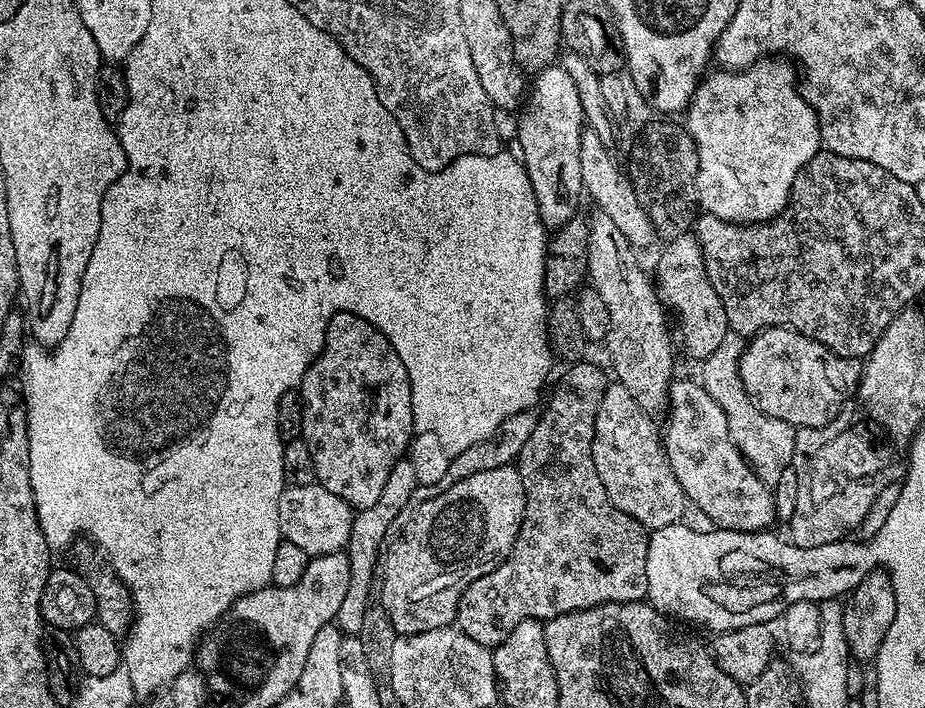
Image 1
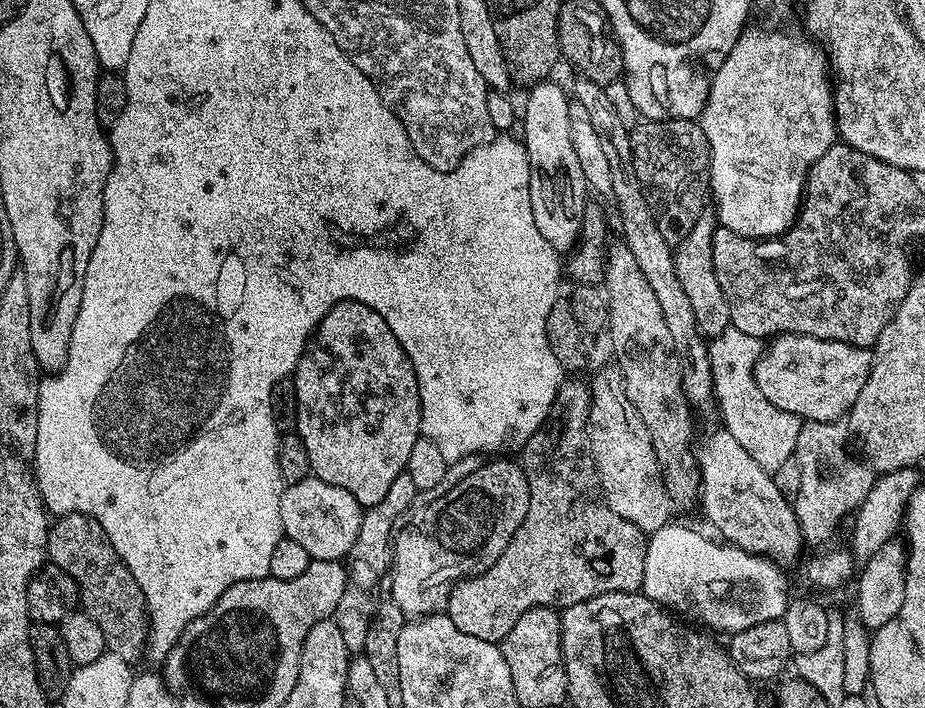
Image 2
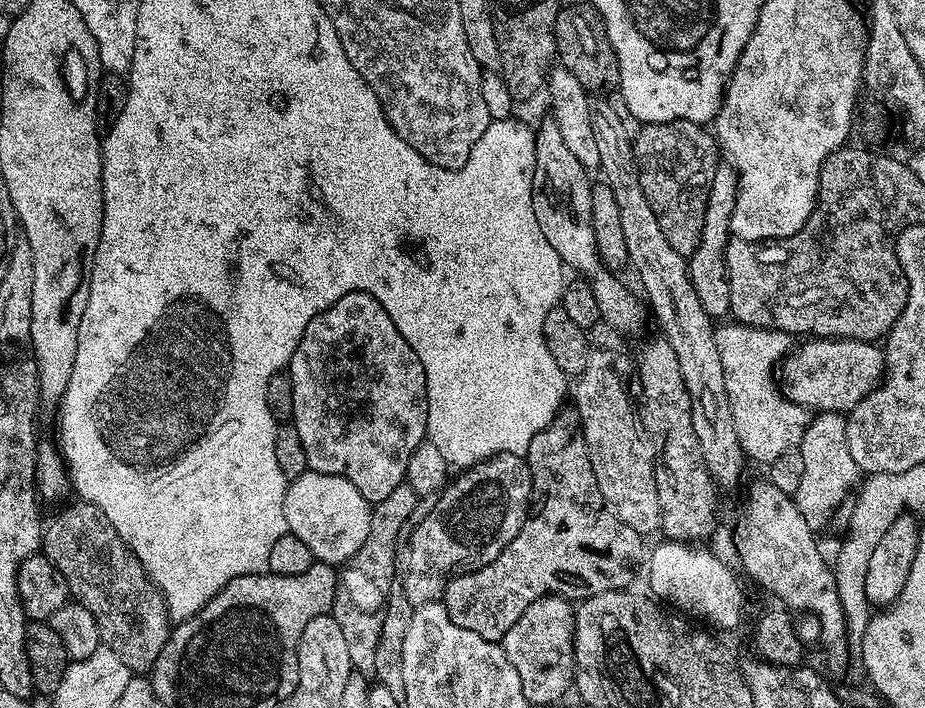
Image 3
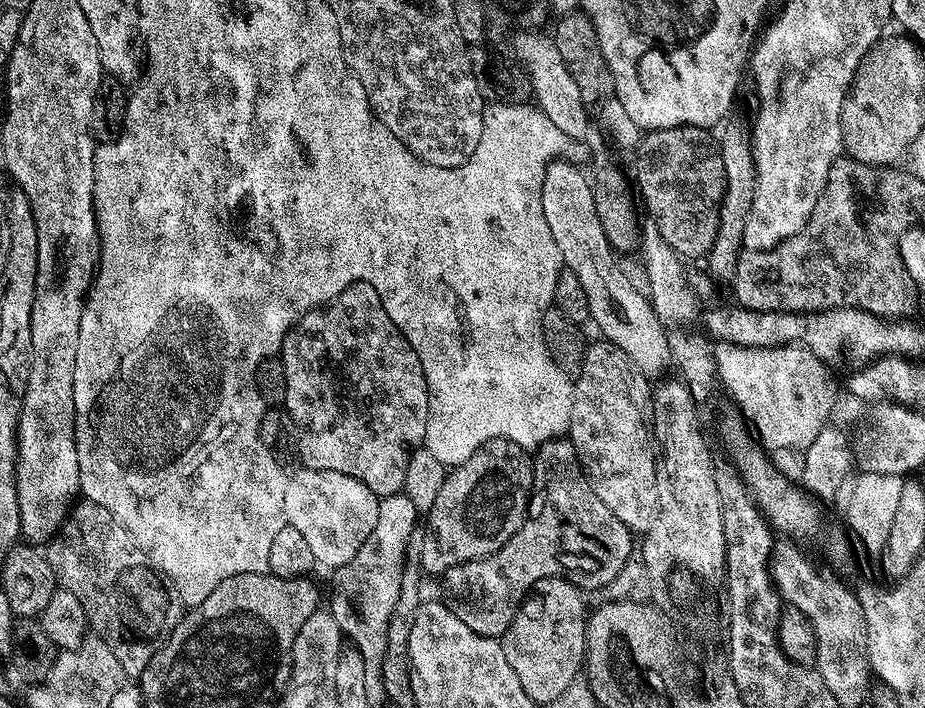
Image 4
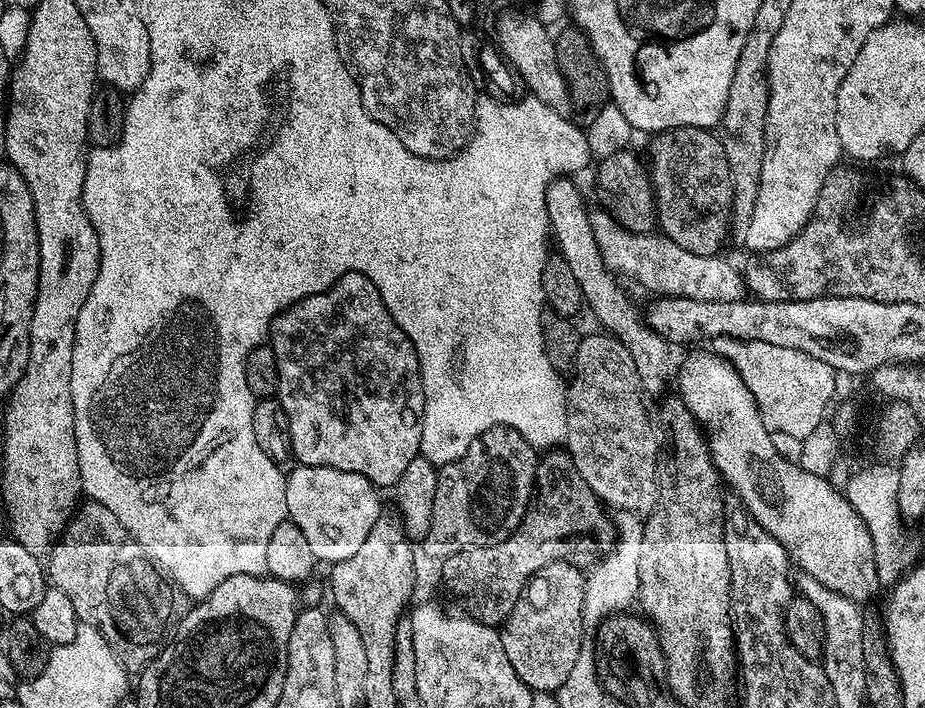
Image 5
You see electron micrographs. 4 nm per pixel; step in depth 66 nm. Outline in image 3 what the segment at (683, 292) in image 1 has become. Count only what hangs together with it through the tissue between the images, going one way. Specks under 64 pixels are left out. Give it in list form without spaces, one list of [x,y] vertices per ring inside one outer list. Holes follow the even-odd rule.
[[[720,162],[717,173],[708,190],[708,201],[705,204],[705,221],[702,225],[701,238],[692,256],[687,257],[690,282],[694,286],[694,294],[698,294],[698,302],[702,302],[702,310],[713,318],[727,317],[730,312],[730,282],[724,255],[726,246],[732,236],[732,215],[736,205],[736,186],[738,173],[731,163]]]

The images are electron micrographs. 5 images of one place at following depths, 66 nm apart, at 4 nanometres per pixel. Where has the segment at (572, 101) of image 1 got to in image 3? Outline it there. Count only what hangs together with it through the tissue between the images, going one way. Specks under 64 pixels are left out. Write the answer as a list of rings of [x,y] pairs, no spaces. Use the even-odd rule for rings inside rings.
[[[546,118],[535,131],[535,170],[532,179],[532,205],[534,206],[534,216],[541,227],[542,234],[546,237],[546,242],[553,246],[558,252],[560,260],[565,267],[571,271],[576,270],[577,275],[588,281],[588,285],[594,292],[597,299],[601,321],[607,322],[616,330],[626,334],[634,334],[640,331],[648,319],[648,312],[645,303],[641,302],[624,286],[623,282],[616,276],[617,273],[608,268],[601,259],[597,250],[597,238],[593,228],[593,202],[592,202],[592,182],[588,180],[589,173],[578,162],[568,149],[566,142],[562,139],[562,132],[558,129],[555,120]]]

